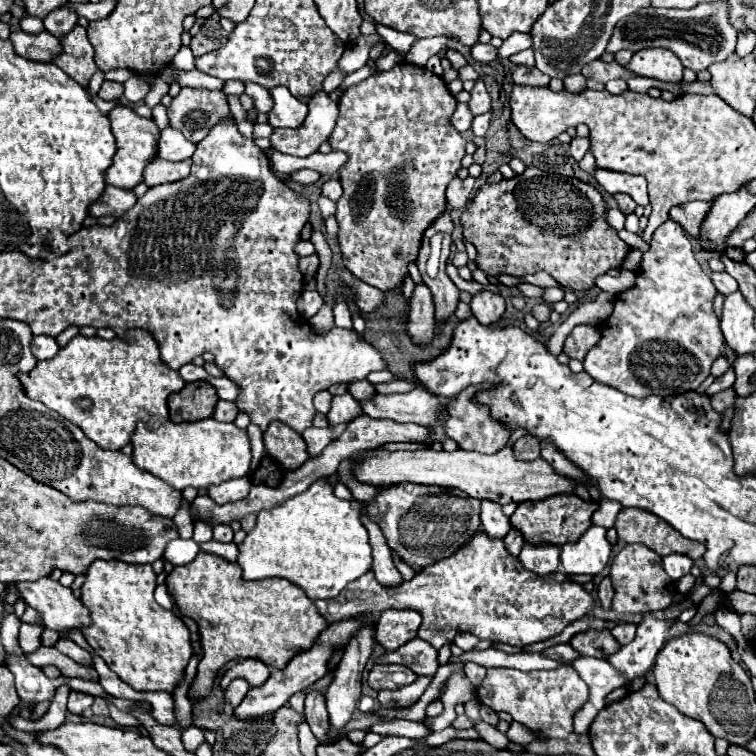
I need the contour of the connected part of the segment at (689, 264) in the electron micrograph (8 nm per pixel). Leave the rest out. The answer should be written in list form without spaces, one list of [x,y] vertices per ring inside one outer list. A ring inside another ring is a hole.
[[[673,220],[663,222],[655,230],[651,248],[643,254],[635,286],[617,296],[615,310],[601,328],[601,344],[597,344],[583,362],[585,372],[589,372],[595,380],[635,398],[647,398],[651,394],[677,396],[697,390],[701,382],[709,376],[711,364],[715,362],[715,358],[719,358],[723,350],[723,334],[719,328],[719,320],[713,312],[715,294],[717,290],[711,278],[693,258],[693,244],[683,226]]]

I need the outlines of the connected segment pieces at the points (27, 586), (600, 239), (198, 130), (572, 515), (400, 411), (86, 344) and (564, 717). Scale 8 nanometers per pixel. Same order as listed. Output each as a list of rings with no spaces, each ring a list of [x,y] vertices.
[[[49,576],[37,582],[17,584],[17,588],[27,606],[37,610],[39,620],[45,628],[67,634],[71,630],[83,630],[91,624],[89,608],[73,596],[71,588],[61,586]]]
[[[527,168],[521,176],[515,176],[511,180],[501,180],[499,184],[483,184],[477,194],[473,196],[473,200],[469,202],[469,206],[465,208],[465,212],[461,214],[461,226],[463,226],[463,236],[465,240],[469,240],[475,248],[477,248],[477,258],[475,264],[479,270],[483,270],[487,276],[501,276],[501,274],[509,274],[509,276],[527,276],[527,274],[535,274],[539,270],[551,274],[563,288],[567,290],[589,290],[595,286],[595,278],[605,274],[611,268],[619,268],[619,264],[623,264],[623,256],[627,256],[627,244],[617,236],[617,230],[613,230],[607,222],[605,222],[605,200],[601,196],[601,192],[597,188],[593,188],[591,184],[585,184],[577,178],[565,178],[565,176],[553,176],[547,174],[539,168]]]
[[[181,88],[167,108],[171,128],[183,132],[187,140],[201,142],[209,130],[225,120],[233,120],[225,92],[211,92],[203,88]]]
[[[551,496],[547,500],[537,500],[537,502],[523,502],[517,506],[513,512],[511,528],[519,530],[525,542],[529,544],[555,544],[563,546],[567,542],[579,540],[583,532],[591,526],[591,516],[597,510],[597,502],[585,502],[579,496]]]
[[[413,388],[405,394],[375,394],[369,400],[361,400],[363,414],[371,418],[389,418],[395,422],[415,422],[431,426],[437,422],[439,400],[425,388]]]
[[[143,330],[131,332],[131,340],[103,340],[99,336],[85,338],[77,334],[55,358],[39,362],[29,374],[19,374],[17,378],[31,400],[43,402],[65,420],[77,424],[103,450],[121,450],[129,444],[139,420],[147,422],[159,416],[161,424],[167,420],[175,424],[197,422],[213,416],[219,400],[211,384],[185,384],[179,372],[167,368],[159,358],[159,348],[151,340],[151,334]]]
[[[561,664],[559,668],[545,672],[521,672],[515,668],[489,668],[485,680],[481,682],[477,696],[481,704],[493,712],[507,712],[513,720],[525,724],[543,738],[567,738],[573,732],[573,716],[587,702],[589,688],[575,672],[573,666]]]

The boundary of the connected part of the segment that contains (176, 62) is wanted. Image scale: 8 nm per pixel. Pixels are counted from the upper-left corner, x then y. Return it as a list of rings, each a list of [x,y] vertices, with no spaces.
[[[181,46],[181,50],[177,52],[177,56],[173,58],[171,66],[173,66],[175,70],[193,70],[193,68],[195,68],[193,60],[195,60],[195,58],[193,58],[191,50],[189,50],[189,48],[185,48],[185,46]]]

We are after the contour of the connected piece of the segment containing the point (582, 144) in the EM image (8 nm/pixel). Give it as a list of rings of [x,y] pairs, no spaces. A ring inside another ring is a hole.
[[[575,136],[571,142],[571,156],[575,158],[575,162],[581,162],[581,158],[585,156],[587,150],[589,150],[589,138]]]

